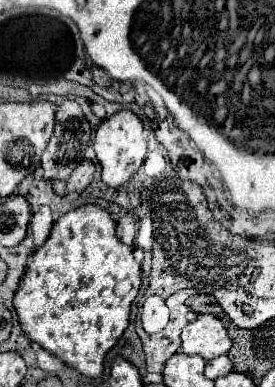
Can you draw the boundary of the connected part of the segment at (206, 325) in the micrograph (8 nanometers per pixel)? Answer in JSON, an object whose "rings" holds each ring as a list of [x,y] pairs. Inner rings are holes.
{"rings":[[[197,315],[181,333],[181,351],[185,355],[199,355],[211,361],[231,349],[231,339],[223,323],[213,315]]]}

